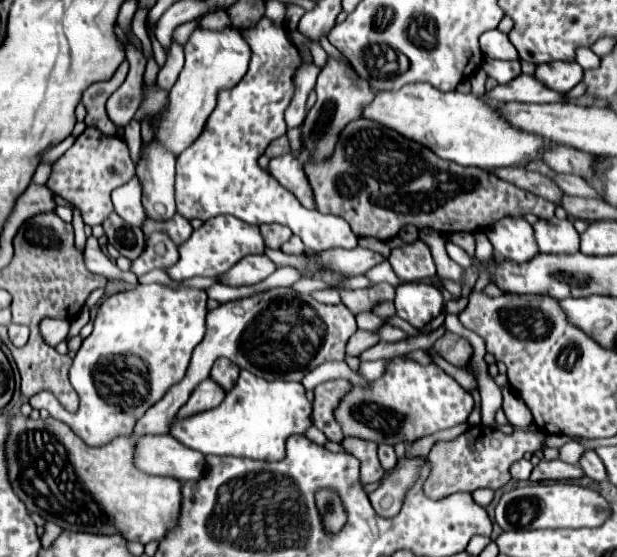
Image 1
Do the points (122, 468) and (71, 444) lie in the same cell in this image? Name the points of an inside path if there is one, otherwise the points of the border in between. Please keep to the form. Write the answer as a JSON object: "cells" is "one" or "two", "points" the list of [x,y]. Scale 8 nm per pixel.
{"cells":"one","points":[[98,465]]}

